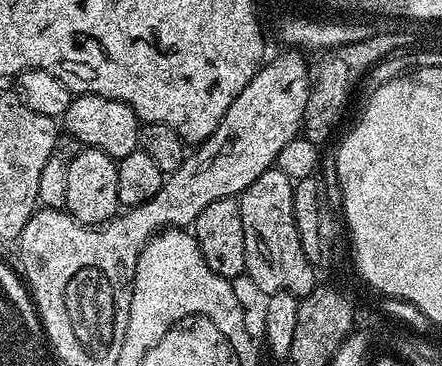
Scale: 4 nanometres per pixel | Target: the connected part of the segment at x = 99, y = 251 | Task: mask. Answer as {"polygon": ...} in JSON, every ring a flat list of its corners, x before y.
{"polygon":[[287,49,283,53,284,55,279,55,276,59,268,58,260,66,259,72,251,78,249,85,245,85,245,89,237,93,225,117,221,117,221,125,217,125,212,135,192,150,195,151,192,155,190,152,184,158,183,164,176,171,170,172,164,178,163,188,157,193,157,197,124,210,116,214,114,219,97,227,83,226,63,209,36,210,25,229,21,229,17,243,35,245,39,249,37,253,43,257,43,283,65,283,65,279,69,277,65,289,83,289,83,293,85,289,95,289,111,291,111,297,131,297,139,255,152,235,164,229,190,228,201,209,205,209,205,205,242,195,245,189,249,189,249,185,253,185,253,181,257,181,257,177,261,177,261,173,274,167,277,153,281,153,281,149,285,149,285,145,289,145,289,141,293,141,300,134,313,78,309,67,307,71,308,56,302,50]]}

